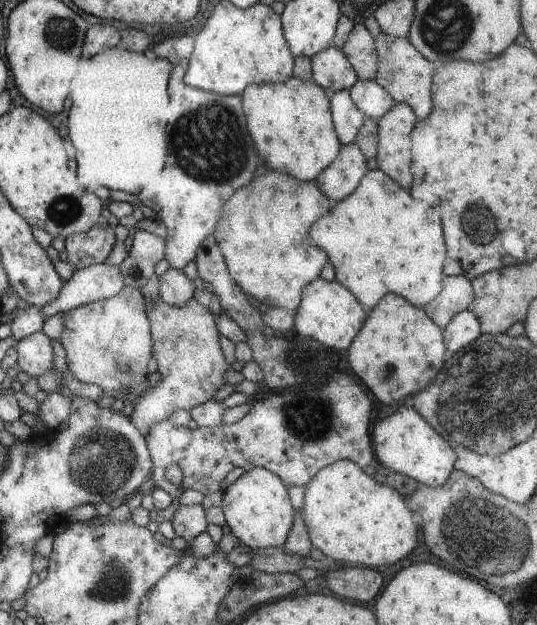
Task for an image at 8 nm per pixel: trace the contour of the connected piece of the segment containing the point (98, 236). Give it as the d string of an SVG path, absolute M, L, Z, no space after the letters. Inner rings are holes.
M109 225L92 228L85 234L66 238L66 256L70 265L84 269L96 264L105 264L110 252L116 245L114 228Z

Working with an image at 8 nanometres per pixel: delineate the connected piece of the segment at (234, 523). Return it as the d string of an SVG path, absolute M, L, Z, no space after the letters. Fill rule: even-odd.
M257 467L245 471L238 480L223 490L221 508L225 524L243 546L266 549L280 548L286 543L293 529L294 508L282 482L276 473Z

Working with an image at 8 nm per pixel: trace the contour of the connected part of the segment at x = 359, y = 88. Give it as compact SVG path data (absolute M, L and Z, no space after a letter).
M376 79L360 81L349 89L352 102L365 117L382 119L397 104L388 90L378 85Z

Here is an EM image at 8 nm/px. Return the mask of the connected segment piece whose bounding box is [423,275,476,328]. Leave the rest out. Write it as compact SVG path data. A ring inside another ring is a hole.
M445 276L441 295L423 308L428 316L441 328L451 324L454 316L466 311L476 298L473 283L467 276Z

